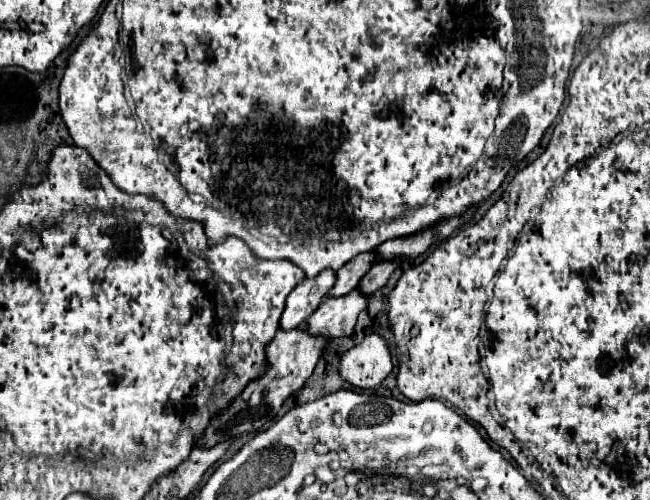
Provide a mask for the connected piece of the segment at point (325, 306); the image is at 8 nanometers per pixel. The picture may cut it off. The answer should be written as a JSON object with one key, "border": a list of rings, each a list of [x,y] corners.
{"border":[[[357,290],[337,300],[325,300],[309,316],[307,332],[311,332],[313,336],[325,336],[325,338],[351,336],[357,316],[363,308],[367,308],[367,298],[361,296]]]}

